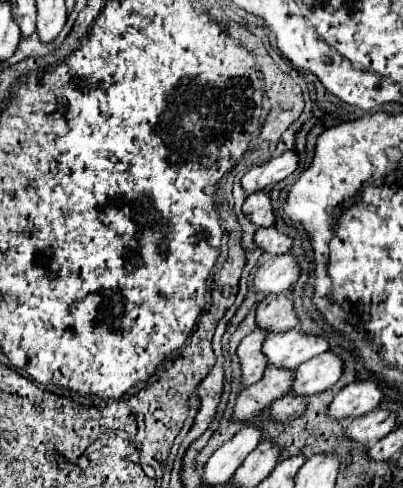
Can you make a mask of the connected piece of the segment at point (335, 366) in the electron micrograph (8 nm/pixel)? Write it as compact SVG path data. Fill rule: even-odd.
M324 351L296 369L292 391L302 395L326 391L342 377L342 371L344 359L340 355L334 355L332 351Z

